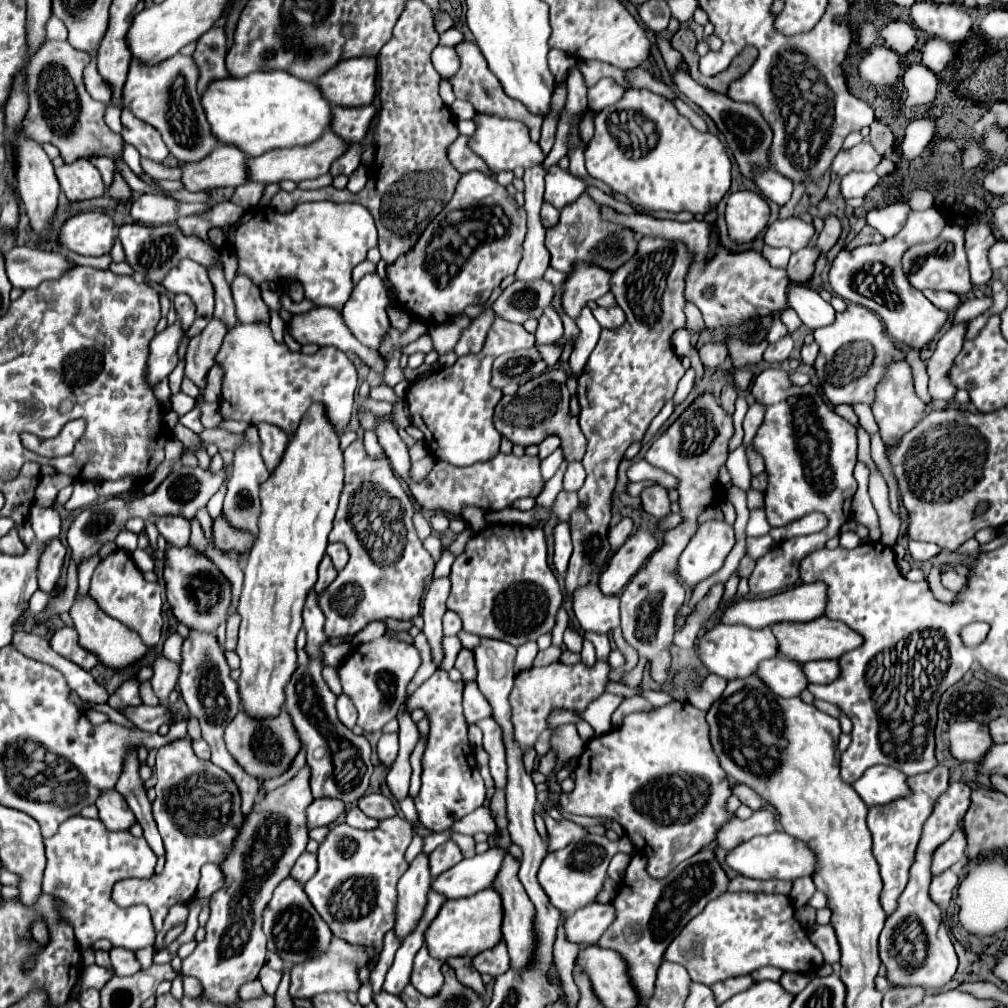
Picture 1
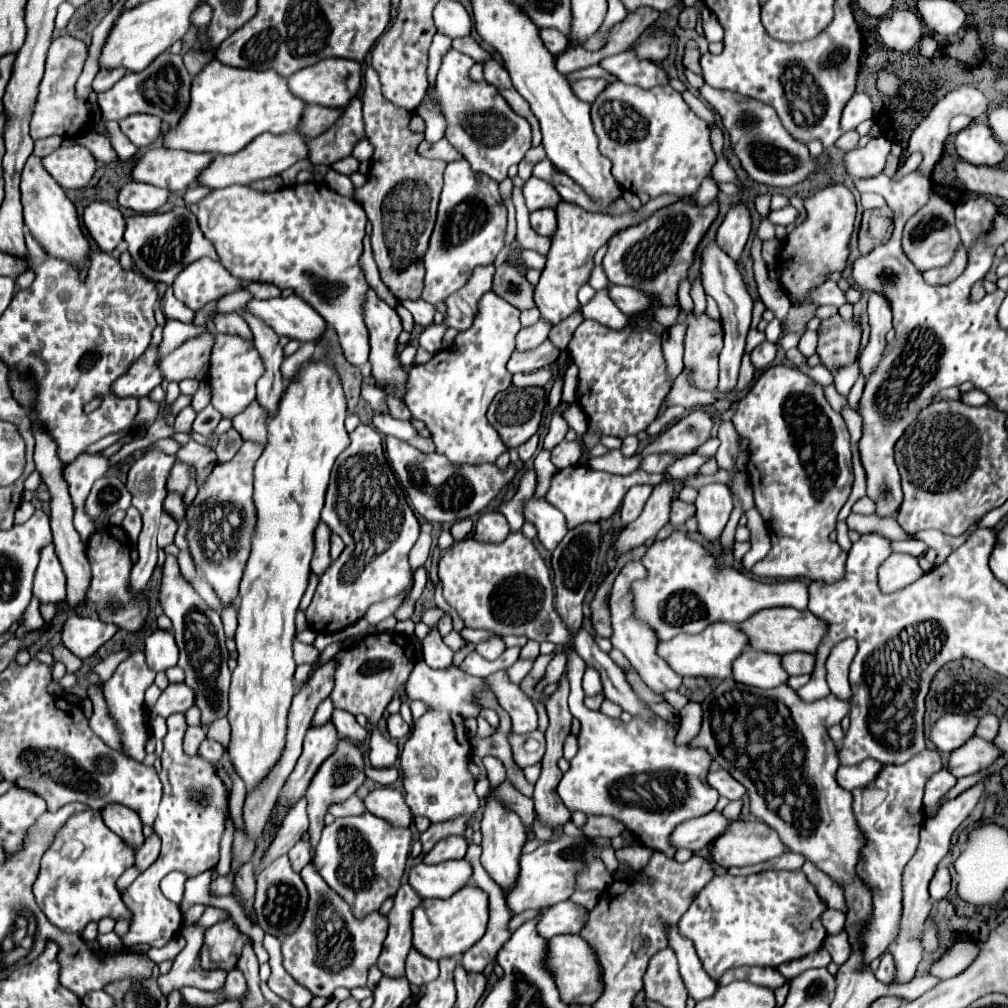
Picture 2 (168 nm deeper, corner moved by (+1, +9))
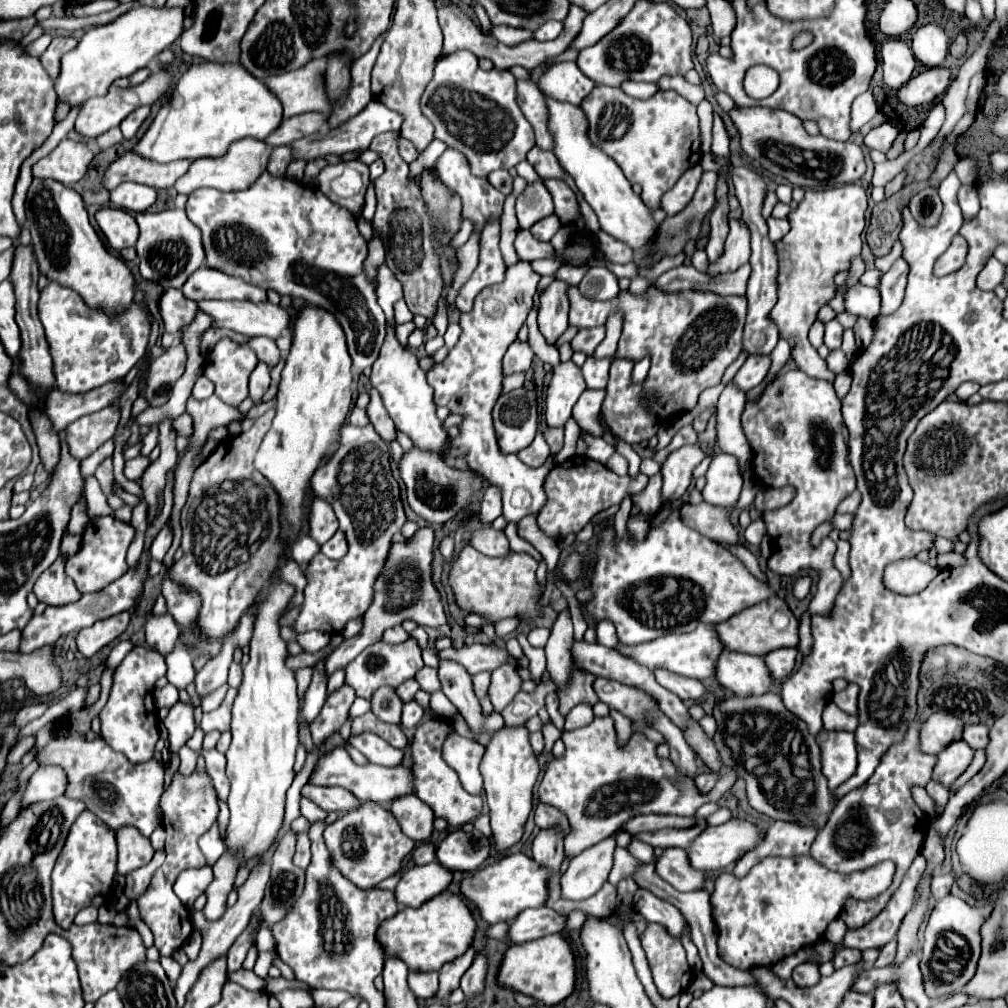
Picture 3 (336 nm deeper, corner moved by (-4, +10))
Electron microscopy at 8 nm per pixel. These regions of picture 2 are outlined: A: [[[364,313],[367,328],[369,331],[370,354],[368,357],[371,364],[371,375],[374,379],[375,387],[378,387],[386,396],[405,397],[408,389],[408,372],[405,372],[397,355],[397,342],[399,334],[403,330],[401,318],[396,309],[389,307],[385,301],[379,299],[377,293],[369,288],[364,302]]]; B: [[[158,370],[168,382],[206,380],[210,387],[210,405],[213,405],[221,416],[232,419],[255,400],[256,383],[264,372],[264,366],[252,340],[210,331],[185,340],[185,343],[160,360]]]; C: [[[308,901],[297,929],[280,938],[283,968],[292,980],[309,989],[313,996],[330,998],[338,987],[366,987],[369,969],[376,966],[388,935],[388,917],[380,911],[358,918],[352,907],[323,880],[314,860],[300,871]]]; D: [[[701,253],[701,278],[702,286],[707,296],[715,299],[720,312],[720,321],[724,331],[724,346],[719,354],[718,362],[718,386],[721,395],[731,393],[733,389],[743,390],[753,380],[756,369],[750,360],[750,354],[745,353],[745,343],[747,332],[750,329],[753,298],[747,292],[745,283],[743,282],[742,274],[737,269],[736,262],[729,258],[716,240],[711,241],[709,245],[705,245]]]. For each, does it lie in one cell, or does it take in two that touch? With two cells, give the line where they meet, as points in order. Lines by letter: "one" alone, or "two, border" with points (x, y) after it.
A: one
B: two, border (215, 334), (209, 352), (206, 379)
C: one
D: two, border (743, 353), (740, 357), (736, 387)

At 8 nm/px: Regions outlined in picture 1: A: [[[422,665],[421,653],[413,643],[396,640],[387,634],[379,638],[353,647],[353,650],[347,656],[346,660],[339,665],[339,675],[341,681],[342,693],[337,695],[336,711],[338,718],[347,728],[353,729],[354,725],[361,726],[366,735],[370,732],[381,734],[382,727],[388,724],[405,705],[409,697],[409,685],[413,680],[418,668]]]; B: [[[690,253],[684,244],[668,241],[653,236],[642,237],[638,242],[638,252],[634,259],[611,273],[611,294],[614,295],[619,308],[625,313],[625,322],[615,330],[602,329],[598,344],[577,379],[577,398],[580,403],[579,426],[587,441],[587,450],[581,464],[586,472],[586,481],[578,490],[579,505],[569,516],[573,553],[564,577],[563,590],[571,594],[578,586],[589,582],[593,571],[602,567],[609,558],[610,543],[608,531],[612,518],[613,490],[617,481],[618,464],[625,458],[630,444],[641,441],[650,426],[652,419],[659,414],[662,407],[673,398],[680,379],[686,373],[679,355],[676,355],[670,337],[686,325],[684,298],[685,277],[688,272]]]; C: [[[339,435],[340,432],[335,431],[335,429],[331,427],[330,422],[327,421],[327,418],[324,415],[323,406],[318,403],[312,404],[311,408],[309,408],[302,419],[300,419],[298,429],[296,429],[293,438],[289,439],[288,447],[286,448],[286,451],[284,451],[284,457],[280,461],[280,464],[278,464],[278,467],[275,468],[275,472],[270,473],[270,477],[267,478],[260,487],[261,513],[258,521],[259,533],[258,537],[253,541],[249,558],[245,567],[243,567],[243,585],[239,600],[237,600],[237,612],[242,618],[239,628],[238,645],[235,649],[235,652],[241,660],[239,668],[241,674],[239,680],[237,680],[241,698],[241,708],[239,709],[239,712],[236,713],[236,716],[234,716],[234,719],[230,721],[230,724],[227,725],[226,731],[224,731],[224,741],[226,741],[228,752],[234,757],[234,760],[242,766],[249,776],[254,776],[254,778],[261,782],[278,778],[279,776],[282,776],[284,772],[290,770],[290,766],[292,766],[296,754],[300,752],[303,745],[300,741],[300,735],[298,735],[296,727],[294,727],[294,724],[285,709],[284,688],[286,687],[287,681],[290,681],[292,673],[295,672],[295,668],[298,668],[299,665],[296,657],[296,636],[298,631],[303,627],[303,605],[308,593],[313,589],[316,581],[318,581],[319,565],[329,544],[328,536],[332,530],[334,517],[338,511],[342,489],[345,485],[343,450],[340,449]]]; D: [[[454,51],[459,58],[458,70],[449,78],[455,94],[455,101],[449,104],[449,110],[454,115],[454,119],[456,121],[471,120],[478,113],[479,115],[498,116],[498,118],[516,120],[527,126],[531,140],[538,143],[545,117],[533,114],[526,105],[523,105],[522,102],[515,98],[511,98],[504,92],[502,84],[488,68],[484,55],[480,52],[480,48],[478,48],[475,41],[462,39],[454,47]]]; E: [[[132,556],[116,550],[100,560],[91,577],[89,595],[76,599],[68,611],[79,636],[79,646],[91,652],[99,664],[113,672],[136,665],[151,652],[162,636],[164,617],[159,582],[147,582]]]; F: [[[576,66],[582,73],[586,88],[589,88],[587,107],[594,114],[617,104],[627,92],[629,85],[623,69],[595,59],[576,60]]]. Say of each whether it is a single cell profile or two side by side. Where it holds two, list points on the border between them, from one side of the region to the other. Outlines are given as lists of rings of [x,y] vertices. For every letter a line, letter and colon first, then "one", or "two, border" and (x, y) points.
A: two, border (342, 691), (349, 696), (356, 710), (357, 724)
B: one
C: two, border (241, 707), (255, 717), (274, 715), (284, 707)
D: two, border (455, 99), (465, 100), (476, 112)
E: two, border (89, 595), (99, 608), (133, 629), (147, 645), (152, 647)
F: two, border (589, 88), (602, 77), (607, 76), (613, 77), (627, 88)

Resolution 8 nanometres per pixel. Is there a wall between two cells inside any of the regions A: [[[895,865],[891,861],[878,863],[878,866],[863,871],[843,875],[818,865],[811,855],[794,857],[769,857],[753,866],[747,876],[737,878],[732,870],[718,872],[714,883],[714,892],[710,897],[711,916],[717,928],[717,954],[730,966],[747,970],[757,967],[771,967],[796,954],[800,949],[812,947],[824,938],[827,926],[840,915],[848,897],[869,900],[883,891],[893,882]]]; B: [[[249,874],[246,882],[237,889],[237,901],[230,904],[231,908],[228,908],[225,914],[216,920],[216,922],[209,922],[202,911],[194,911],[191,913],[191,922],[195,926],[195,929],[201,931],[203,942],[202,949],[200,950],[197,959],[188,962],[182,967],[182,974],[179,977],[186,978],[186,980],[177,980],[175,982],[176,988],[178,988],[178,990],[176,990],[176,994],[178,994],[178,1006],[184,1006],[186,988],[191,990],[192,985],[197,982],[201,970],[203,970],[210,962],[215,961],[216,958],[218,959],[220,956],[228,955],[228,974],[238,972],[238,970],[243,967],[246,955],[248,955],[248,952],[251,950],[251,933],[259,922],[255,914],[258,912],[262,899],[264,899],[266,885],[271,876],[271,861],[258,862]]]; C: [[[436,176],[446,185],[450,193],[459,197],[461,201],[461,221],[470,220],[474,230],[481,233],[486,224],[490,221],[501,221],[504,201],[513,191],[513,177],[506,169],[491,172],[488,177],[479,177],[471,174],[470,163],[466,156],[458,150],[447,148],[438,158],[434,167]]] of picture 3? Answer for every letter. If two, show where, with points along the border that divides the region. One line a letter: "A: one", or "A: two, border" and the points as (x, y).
A: one
B: two, border (254, 916), (231, 944), (227, 951), (228, 954)
C: two, border (488, 177), (487, 179), (506, 197)

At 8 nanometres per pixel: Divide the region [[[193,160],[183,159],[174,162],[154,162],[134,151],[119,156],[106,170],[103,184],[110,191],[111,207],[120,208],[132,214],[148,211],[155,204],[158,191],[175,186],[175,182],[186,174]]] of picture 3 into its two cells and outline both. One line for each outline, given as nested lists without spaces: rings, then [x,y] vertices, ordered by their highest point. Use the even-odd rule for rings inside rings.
[[[134,151],[119,156],[106,170],[103,184],[112,191],[123,182],[137,182],[150,186],[156,191],[175,186],[175,182],[186,174],[193,160],[183,159],[174,162],[154,162]]]
[[[123,182],[110,191],[111,207],[120,208],[132,214],[148,211],[155,204],[158,191],[137,182]]]

